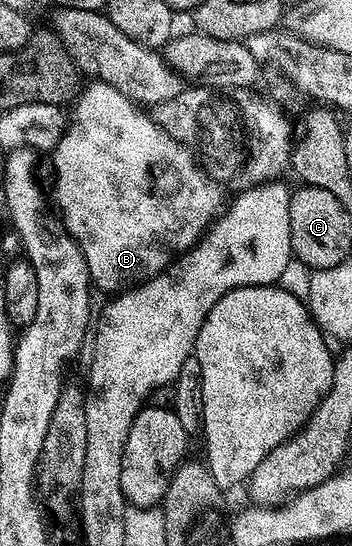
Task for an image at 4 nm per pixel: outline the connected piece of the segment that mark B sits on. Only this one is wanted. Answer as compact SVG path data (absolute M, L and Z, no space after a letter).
M94 79L89 82L86 88L84 85L72 101L65 132L51 153L51 159L53 159L53 200L57 203L62 218L65 219L64 231L72 236L74 242L81 247L81 253L87 262L92 287L94 289L102 288L103 291L109 292L108 294L127 292L129 289L137 287L138 284L143 284L164 272L182 252L188 252L205 235L209 225L213 223L223 208L223 203L221 204L222 185L202 167L194 153L190 152L175 137L169 135L162 125L160 128L145 112L148 111L142 105L134 104L133 101L128 100L115 86Z

